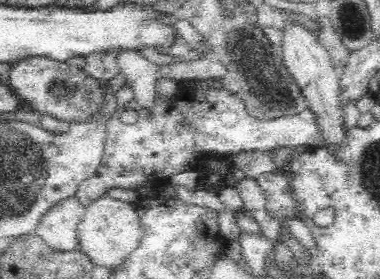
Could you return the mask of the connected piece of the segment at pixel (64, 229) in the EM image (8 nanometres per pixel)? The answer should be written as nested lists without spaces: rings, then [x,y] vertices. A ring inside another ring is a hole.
[[[71,196],[57,202],[48,209],[48,212],[40,219],[35,226],[35,233],[44,240],[51,248],[60,253],[69,253],[70,251],[80,251],[79,240],[77,237],[77,228],[82,216],[85,214],[85,206],[79,203],[78,198]]]

